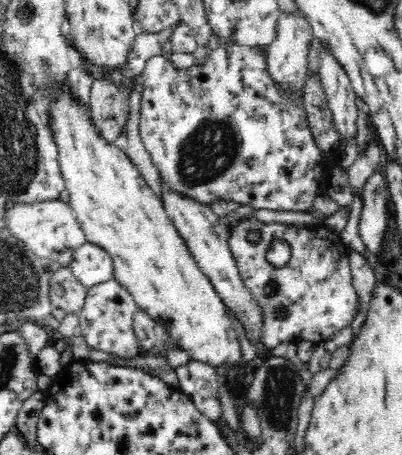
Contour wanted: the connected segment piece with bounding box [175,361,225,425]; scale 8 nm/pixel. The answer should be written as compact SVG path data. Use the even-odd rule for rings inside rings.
M190 361L178 366L175 372L180 383L179 389L188 395L195 406L210 421L218 425L225 423L222 407L218 401L219 382L222 380L216 367L204 361Z

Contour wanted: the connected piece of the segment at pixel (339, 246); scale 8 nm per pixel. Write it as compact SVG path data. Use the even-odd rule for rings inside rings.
M242 219L231 225L229 247L244 287L258 303L262 313L259 347L272 352L283 342L295 343L297 340L308 340L315 344L330 340L339 330L350 325L358 310L358 296L353 286L352 269L348 258L348 246L342 242L340 234L322 224L313 227L297 227L280 223L264 224L255 219ZM256 232L260 240L248 240L248 234ZM272 238L286 239L292 245L292 258L284 268L274 268L265 259L265 252Z

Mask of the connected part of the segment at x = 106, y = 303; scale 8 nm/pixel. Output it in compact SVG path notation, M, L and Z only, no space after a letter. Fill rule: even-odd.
M111 279L102 284L87 288L86 299L80 318L80 333L87 345L95 350L102 350L122 358L135 358L138 355L138 341L132 332L132 316L136 312L132 294L116 280Z

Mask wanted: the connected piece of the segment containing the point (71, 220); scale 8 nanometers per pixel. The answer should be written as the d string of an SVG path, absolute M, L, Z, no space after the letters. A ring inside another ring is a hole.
M60 199L12 203L3 212L3 217L9 234L23 243L28 251L38 258L55 260L62 267L69 266L71 260L74 260L75 250L87 241L69 203Z

